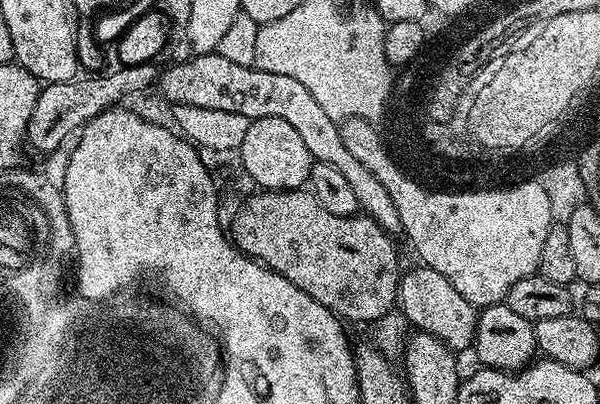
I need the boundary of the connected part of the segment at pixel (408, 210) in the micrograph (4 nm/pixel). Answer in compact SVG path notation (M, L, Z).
M373 127L362 135L362 145L349 145L351 155L387 187L391 199L395 203L395 211L399 211L401 233L409 236L415 252L421 256L422 266L439 271L463 299L472 305L484 307L504 302L507 291L511 291L519 279L534 276L539 270L539 255L543 251L543 242L547 240L547 231L555 223L552 207L555 204L550 190L536 179L530 179L519 190L509 190L509 193L477 194L476 196L440 196L432 188L424 189L417 181L412 181L399 166L393 162L388 148L379 139L378 130Z

